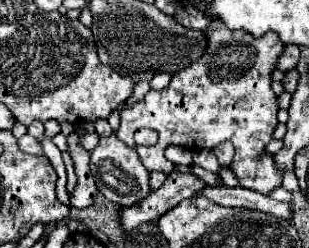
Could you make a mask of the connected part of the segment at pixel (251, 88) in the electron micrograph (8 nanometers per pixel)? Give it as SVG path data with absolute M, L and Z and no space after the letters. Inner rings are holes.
M215 19L205 33L209 37L209 47L199 61L175 73L167 89L149 91L137 105L121 109L117 137L137 149L147 171L161 171L165 175L175 171L175 165L163 157L163 151L169 145L215 149L215 145L231 141L235 145L231 171L237 175L239 185L265 195L283 181L283 173L275 167L273 155L267 153L267 143L273 139L279 111L275 103L277 95L271 91L271 71L275 69L283 43L275 33L255 39L247 31L231 31ZM141 127L159 133L159 141L153 147L135 145L133 133Z

